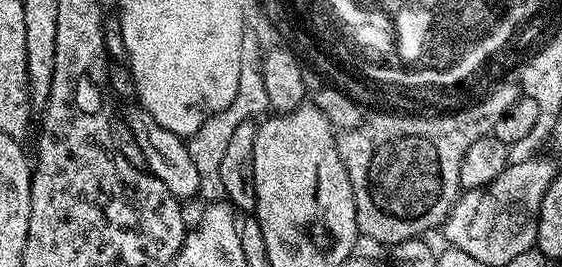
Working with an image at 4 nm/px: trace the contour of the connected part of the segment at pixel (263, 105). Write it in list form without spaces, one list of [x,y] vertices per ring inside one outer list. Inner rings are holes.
[[[243,32],[242,35],[242,46],[240,47],[242,66],[240,67],[240,83],[236,87],[236,99],[232,99],[232,103],[228,103],[228,107],[224,107],[219,113],[214,113],[209,117],[200,127],[200,131],[196,131],[194,136],[186,141],[188,152],[192,155],[193,165],[196,166],[201,176],[199,196],[206,203],[221,201],[225,198],[224,183],[220,183],[218,172],[220,171],[220,162],[222,156],[224,156],[226,144],[230,142],[232,134],[236,132],[236,127],[240,127],[240,123],[245,121],[254,121],[261,118],[270,108],[268,95],[264,88],[258,37],[250,32]]]

